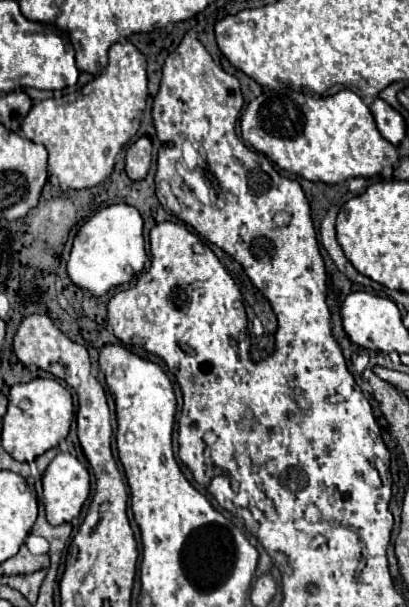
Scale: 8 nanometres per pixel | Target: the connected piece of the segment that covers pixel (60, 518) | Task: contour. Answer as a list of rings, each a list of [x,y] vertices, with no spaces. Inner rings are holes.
[[[59,453],[43,473],[43,505],[51,525],[71,523],[89,497],[89,473],[77,457]]]

